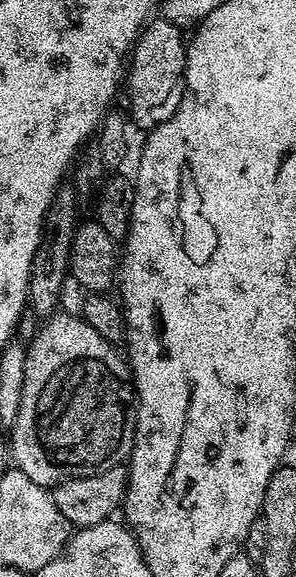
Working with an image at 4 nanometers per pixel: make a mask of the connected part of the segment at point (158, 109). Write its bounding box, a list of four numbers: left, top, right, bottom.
[127,18,187,129]

